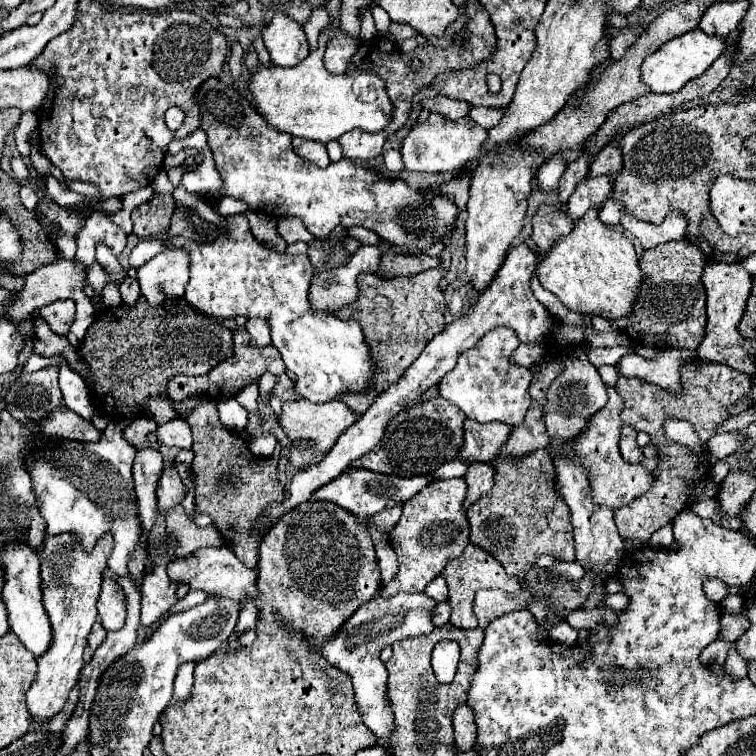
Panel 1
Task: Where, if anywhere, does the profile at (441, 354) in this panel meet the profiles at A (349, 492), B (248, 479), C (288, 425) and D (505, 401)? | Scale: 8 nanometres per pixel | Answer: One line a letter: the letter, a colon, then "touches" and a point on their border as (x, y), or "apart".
A: touches (328, 481)
B: touches (268, 506)
C: touches (335, 442)
D: touches (479, 341)

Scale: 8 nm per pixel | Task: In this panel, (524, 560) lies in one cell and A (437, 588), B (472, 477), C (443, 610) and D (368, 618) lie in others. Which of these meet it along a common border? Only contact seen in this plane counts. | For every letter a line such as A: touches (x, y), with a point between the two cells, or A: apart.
A: apart
B: touches (490, 490)
C: apart
D: apart

